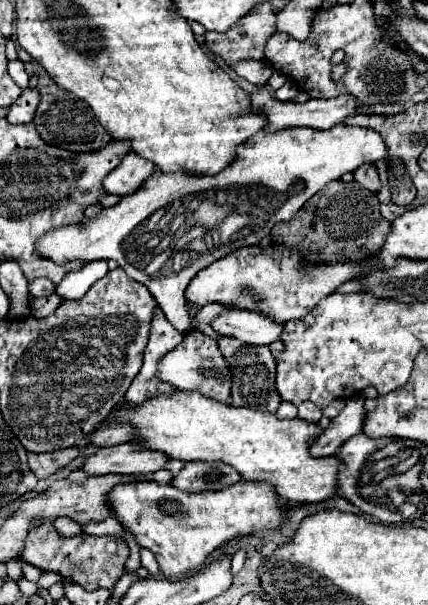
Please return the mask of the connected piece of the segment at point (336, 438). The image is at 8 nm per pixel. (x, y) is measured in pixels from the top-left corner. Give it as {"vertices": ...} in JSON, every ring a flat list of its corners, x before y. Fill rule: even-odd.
{"vertices":[[354,397,346,403,342,413,330,421,326,429,314,439,310,445,310,455,314,457,330,457,338,451,338,447,350,439,352,435,362,431,362,423,366,417,366,409,362,405,362,397]]}

